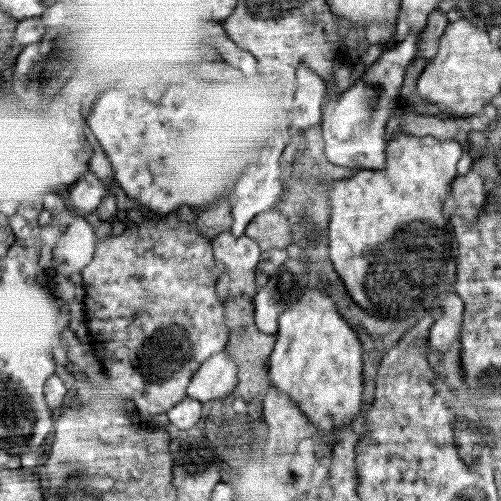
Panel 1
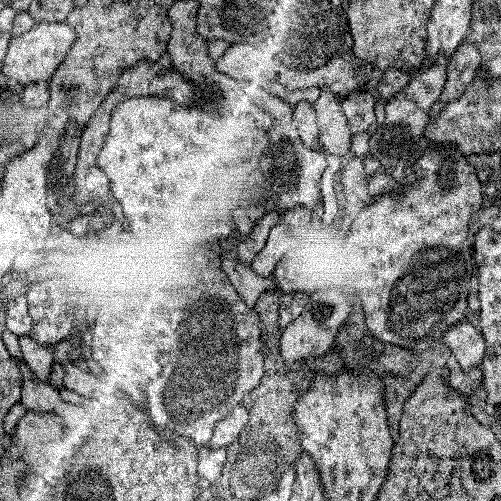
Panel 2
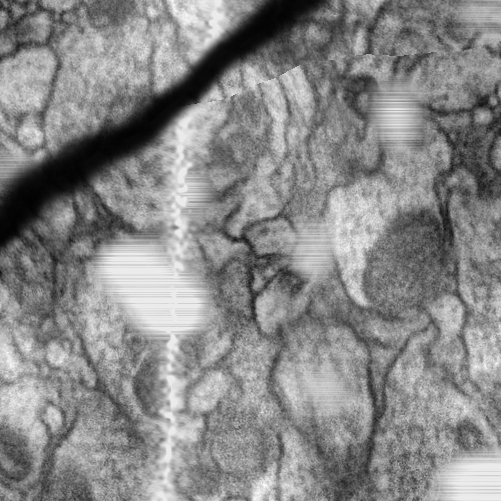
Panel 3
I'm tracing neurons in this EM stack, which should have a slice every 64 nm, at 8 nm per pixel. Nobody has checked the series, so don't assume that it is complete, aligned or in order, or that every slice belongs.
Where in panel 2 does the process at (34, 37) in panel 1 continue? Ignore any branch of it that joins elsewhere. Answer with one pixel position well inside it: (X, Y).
(36, 95)

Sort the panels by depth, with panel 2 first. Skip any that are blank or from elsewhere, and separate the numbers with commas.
2, 3, 1

